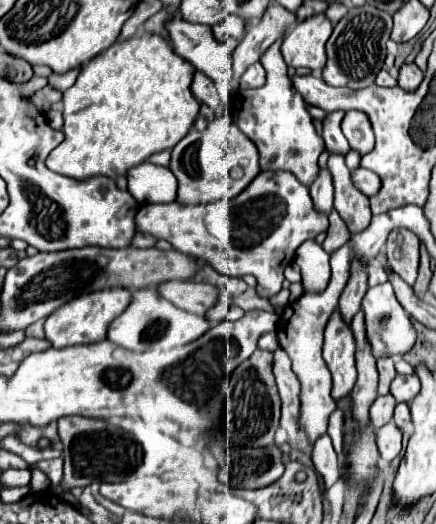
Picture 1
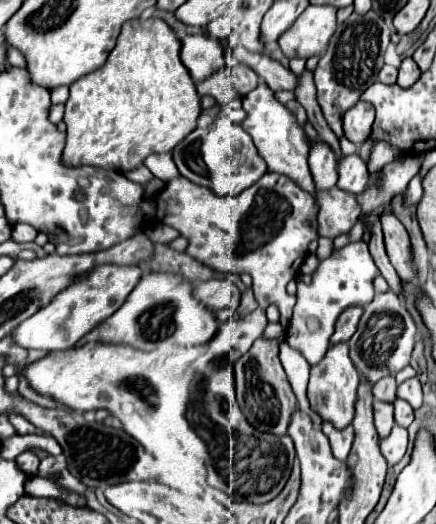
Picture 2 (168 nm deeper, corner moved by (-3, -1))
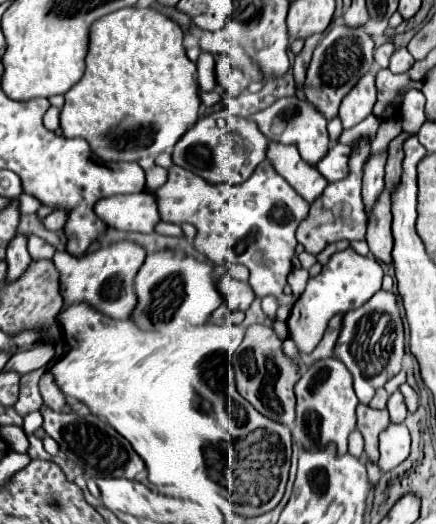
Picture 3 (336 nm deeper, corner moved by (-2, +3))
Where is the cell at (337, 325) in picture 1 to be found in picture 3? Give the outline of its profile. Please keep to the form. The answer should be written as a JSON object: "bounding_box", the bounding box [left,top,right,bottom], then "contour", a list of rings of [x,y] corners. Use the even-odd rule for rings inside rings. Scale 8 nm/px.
{"bounding_box":[291,360,357,454],"contour":[[[319,360],[313,364],[295,384],[295,426],[291,430],[293,440],[309,452],[323,450],[327,444],[337,446],[337,454],[347,452],[347,436],[355,430],[355,408],[357,396],[353,392],[353,378],[349,370],[337,360]]]}

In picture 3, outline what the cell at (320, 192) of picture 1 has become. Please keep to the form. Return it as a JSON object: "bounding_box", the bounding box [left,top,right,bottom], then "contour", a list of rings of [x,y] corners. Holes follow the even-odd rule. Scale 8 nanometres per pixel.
{"bounding_box":[251,96,329,164],"contour":[[[291,96],[291,98],[279,98],[275,100],[269,108],[257,112],[251,116],[259,130],[269,138],[269,140],[275,140],[279,144],[293,144],[297,146],[301,158],[309,164],[317,164],[317,160],[321,160],[321,156],[325,156],[325,152],[329,150],[329,134],[327,134],[327,120],[325,116],[311,104],[307,102],[305,98],[297,98],[297,96]]]}

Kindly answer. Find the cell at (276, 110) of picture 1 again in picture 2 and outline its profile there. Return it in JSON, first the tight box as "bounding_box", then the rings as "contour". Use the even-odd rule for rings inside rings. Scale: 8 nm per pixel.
{"bounding_box":[242,82,314,192],"contour":[[[260,82],[258,88],[246,94],[242,98],[242,104],[246,110],[246,120],[242,122],[242,128],[246,128],[246,132],[252,136],[258,154],[268,164],[268,170],[292,178],[306,192],[314,192],[314,180],[308,168],[310,142],[304,128],[298,124],[296,114],[286,104],[282,104],[264,82]]]}

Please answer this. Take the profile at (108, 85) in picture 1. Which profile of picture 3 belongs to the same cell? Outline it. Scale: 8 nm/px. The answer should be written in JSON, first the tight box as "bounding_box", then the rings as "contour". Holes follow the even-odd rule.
{"bounding_box":[59,8,199,162],"contour":[[[121,8],[117,12],[111,12],[103,18],[99,18],[91,28],[89,28],[89,48],[87,48],[87,56],[85,56],[85,74],[83,78],[65,94],[65,104],[61,108],[59,120],[61,120],[61,130],[65,138],[83,138],[87,140],[87,144],[91,146],[91,150],[105,162],[135,162],[141,160],[143,156],[159,156],[161,152],[165,152],[167,148],[173,148],[175,142],[197,122],[199,118],[199,86],[197,86],[197,76],[195,76],[195,64],[189,62],[189,58],[185,56],[185,48],[183,48],[183,30],[177,22],[173,22],[171,18],[163,16],[161,12],[153,10],[153,8]]]}

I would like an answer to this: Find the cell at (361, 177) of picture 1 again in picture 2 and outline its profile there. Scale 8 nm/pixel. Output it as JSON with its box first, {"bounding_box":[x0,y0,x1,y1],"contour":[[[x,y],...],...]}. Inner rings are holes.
{"bounding_box":[338,154,370,194],"contour":[[[358,154],[344,156],[338,162],[338,188],[352,194],[360,194],[368,188],[368,182],[370,182],[368,166],[360,160]]]}

